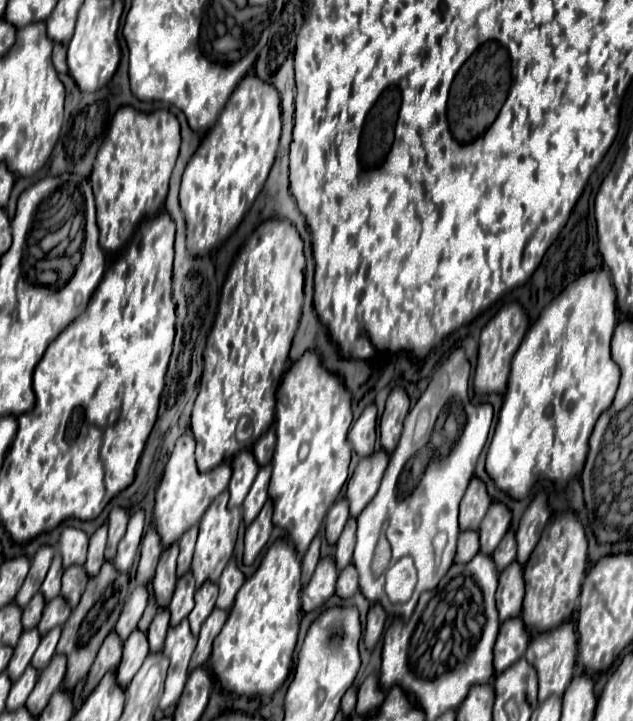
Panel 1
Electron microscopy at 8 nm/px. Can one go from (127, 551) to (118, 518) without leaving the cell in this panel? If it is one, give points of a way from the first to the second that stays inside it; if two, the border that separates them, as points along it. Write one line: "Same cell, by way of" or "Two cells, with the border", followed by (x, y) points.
Two cells, with the border (113, 561), (118, 550), (119, 542), (121, 541), (121, 538), (123, 538), (125, 532), (127, 531), (131, 511)

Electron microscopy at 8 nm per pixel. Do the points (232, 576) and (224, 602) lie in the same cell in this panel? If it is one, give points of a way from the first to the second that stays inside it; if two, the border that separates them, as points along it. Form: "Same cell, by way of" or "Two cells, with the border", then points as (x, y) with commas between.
Same cell, by way of (232, 588)

